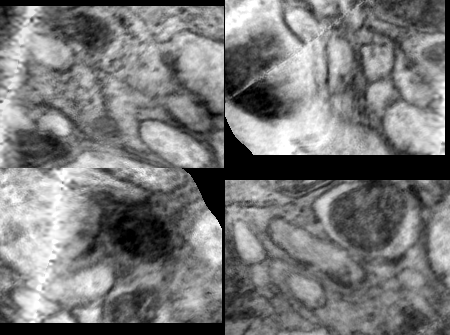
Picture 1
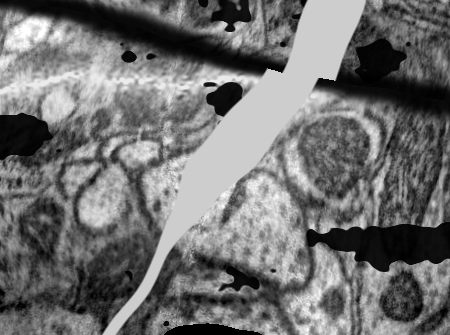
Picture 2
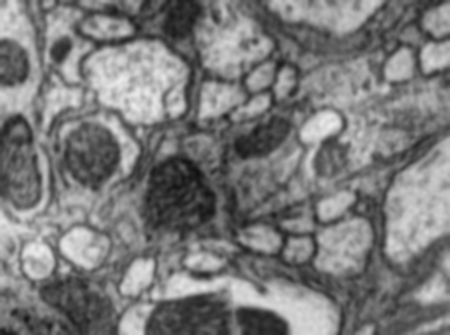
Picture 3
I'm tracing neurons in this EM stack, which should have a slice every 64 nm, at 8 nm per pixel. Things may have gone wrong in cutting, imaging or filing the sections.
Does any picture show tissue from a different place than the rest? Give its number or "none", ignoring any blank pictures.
none

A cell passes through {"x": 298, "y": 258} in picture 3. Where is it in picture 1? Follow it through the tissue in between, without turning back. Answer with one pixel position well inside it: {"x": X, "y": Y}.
{"x": 379, "y": 96}

